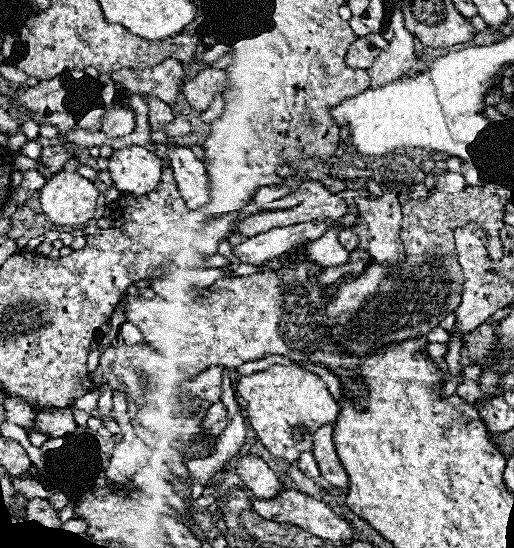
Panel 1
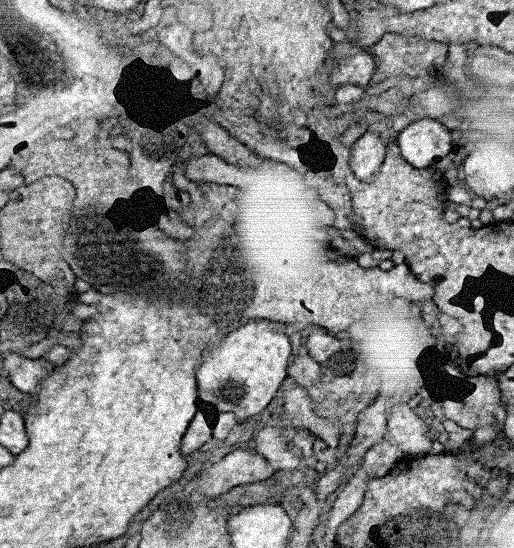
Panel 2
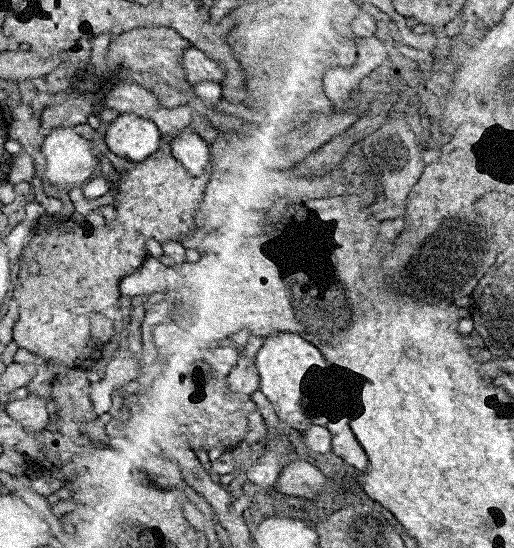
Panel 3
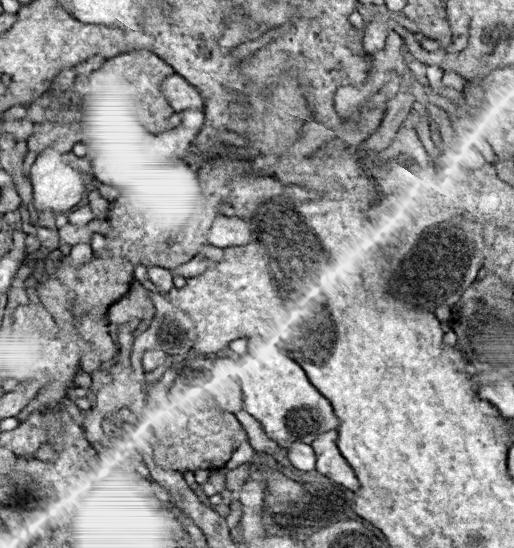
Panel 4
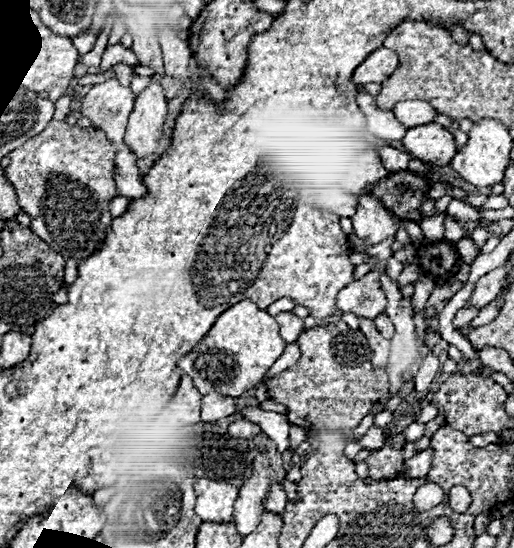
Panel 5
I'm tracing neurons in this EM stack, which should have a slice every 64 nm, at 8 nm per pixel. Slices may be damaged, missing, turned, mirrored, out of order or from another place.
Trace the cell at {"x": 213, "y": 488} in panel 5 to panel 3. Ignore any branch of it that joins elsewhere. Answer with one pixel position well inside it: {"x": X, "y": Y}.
{"x": 285, "y": 542}

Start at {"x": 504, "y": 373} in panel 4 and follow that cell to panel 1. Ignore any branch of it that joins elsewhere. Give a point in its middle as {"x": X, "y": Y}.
{"x": 468, "y": 391}

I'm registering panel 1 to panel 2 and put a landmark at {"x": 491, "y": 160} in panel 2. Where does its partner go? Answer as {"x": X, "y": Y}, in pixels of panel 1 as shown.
{"x": 70, "y": 187}

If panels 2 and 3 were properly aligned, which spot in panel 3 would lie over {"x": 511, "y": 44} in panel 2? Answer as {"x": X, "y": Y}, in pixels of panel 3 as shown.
{"x": 46, "y": 37}

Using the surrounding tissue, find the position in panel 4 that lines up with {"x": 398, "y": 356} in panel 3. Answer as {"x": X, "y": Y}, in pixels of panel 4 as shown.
{"x": 382, "y": 372}

